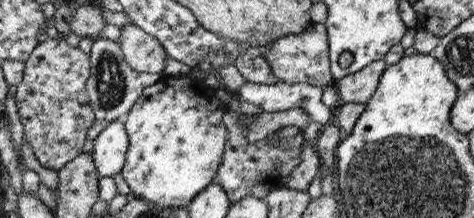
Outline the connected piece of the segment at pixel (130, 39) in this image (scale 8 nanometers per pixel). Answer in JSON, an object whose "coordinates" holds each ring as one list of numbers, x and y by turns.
{"coordinates":[[132,22,120,28,117,42,127,66,144,73,162,74,166,54,160,42]]}

